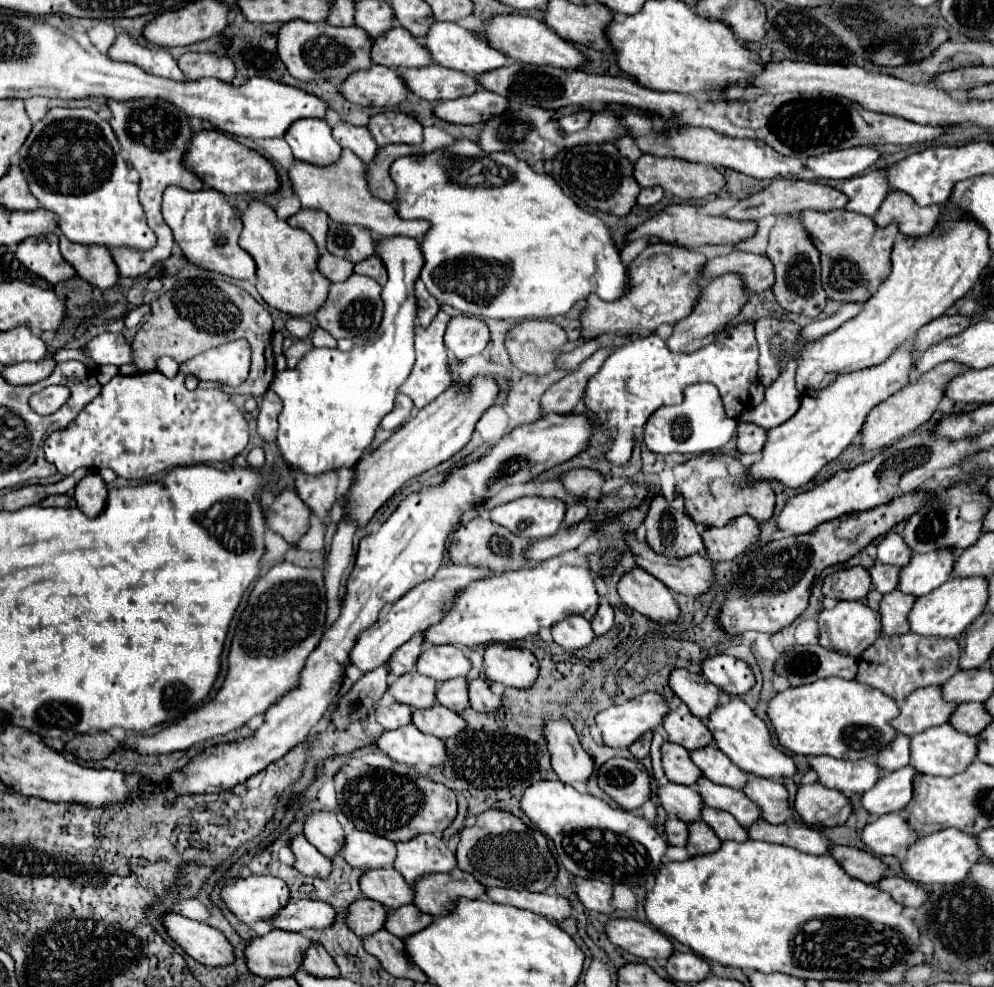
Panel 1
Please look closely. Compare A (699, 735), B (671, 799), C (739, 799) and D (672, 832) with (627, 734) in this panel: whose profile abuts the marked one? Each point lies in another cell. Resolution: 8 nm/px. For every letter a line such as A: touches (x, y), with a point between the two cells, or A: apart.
A: touches (664, 716)
B: apart
C: apart
D: apart

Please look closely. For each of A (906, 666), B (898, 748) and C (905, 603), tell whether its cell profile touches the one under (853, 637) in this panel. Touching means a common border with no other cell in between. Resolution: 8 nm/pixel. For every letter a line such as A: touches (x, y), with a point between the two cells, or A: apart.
A: touches (868, 647)
B: apart
C: touches (879, 622)

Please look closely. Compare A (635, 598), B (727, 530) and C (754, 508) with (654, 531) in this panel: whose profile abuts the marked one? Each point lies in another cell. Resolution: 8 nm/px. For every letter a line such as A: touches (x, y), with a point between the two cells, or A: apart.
A: apart
B: touches (701, 538)
C: touches (690, 517)

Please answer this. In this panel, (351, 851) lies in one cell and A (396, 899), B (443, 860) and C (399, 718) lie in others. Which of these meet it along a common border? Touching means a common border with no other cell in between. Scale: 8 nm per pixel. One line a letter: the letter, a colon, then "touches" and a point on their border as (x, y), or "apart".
A: touches (377, 867)
B: touches (395, 853)
C: apart

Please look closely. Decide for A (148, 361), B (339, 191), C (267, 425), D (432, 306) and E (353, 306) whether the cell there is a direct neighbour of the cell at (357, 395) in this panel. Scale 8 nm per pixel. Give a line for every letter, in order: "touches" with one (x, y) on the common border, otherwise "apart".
A: touches (272, 379)
B: touches (397, 235)
C: touches (279, 412)
D: touches (417, 300)
E: touches (381, 318)

